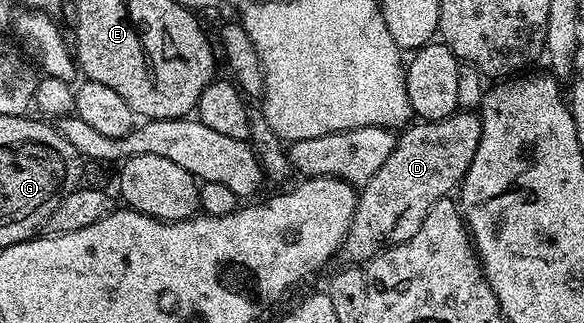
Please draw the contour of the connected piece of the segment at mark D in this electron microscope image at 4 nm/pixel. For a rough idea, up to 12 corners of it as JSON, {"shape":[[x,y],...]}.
{"shape":[[482,119],[419,120],[361,186],[350,263],[412,239],[480,147]]}

